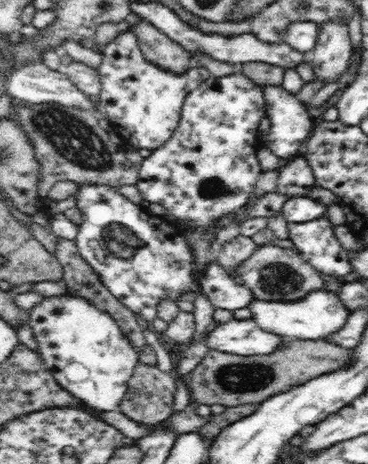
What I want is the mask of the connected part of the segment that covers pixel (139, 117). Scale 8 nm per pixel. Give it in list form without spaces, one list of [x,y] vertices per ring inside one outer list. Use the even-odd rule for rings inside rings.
[[[131,29],[120,33],[116,39],[106,44],[102,55],[103,61],[97,70],[101,82],[99,97],[101,107],[105,110],[108,121],[118,137],[128,140],[130,145],[134,145],[137,149],[154,150],[168,142],[179,125],[185,96],[211,76],[203,66],[197,64],[194,64],[187,73],[176,74],[148,62],[140,50],[138,37]]]

